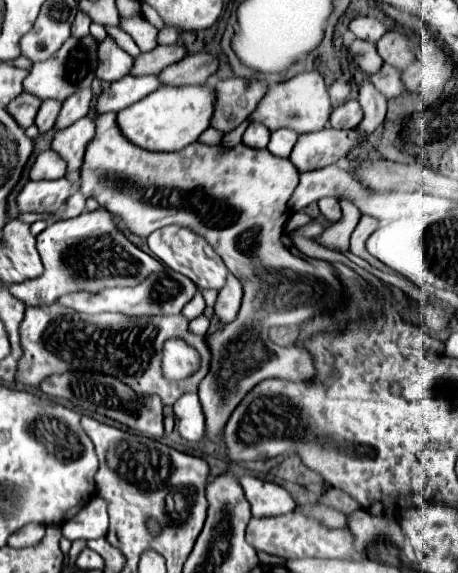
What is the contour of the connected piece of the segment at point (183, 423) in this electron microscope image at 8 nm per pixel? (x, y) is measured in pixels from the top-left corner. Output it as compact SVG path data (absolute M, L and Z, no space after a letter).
M198 394L180 396L174 406L174 416L178 418L178 432L190 442L198 442L204 436L204 414L198 402Z

